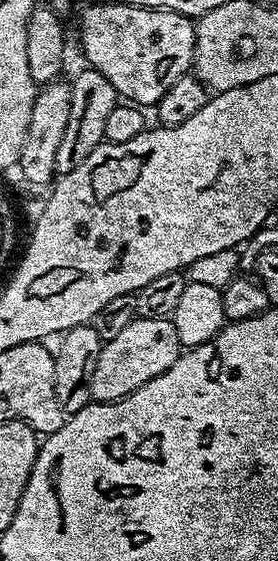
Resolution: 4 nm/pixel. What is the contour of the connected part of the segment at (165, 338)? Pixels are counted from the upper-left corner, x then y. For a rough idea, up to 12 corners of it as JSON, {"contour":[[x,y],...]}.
{"contour":[[136,318],[104,343],[92,401],[112,404],[180,355],[170,319]]}

